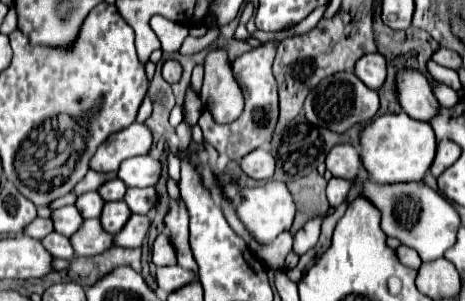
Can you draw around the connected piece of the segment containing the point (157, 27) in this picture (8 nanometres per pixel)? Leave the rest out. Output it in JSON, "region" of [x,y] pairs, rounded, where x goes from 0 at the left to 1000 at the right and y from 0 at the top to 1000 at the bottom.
{"region":[[[329,53],[325,60],[325,93],[342,120],[351,173],[383,169],[394,146],[394,133],[406,113],[406,93],[398,80],[368,73],[368,66],[351,60],[351,53]]]}

